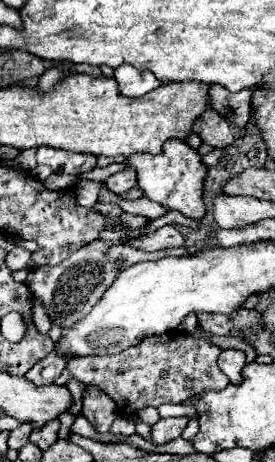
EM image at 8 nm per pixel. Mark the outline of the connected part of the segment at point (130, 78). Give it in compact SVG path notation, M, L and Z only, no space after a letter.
M121 64L115 70L115 80L119 84L119 92L129 98L145 96L147 92L161 86L159 80L155 80L155 76L151 76L151 72L139 72L139 70L131 68L129 64Z

